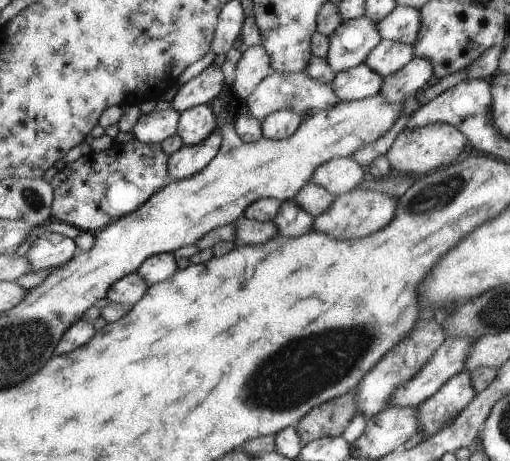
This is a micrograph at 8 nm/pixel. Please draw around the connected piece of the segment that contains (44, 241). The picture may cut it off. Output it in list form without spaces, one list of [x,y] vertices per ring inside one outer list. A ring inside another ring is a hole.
[[[45,231],[32,242],[25,256],[31,264],[30,272],[40,272],[61,267],[78,251],[74,239]]]

